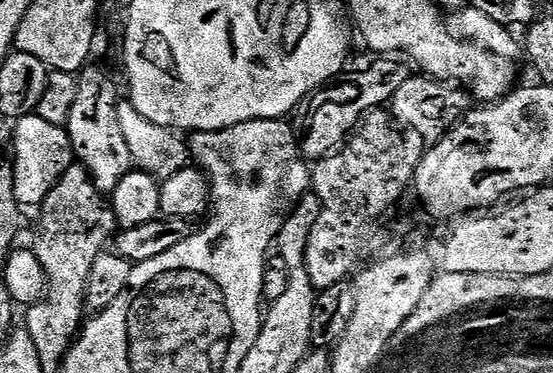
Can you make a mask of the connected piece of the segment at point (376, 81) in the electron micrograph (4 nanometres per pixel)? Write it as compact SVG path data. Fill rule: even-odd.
M377 58L370 68L365 68L362 72L346 71L337 77L336 87L349 88L346 92L326 91L325 97L321 100L321 105L313 112L313 121L309 124L309 133L303 136L300 141L302 153L310 161L316 162L322 156L335 156L349 142L361 117L382 106L388 105L392 101L395 90L407 82L411 74L411 68L408 63L402 62L397 58ZM398 60L398 61L397 61ZM405 63L405 64L400 64ZM329 92L329 93L328 93Z

